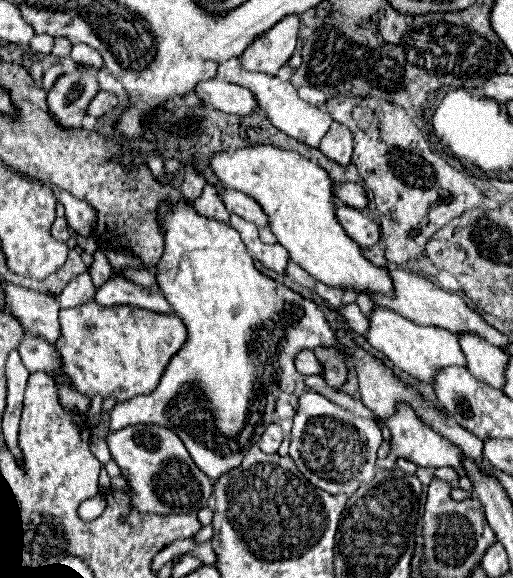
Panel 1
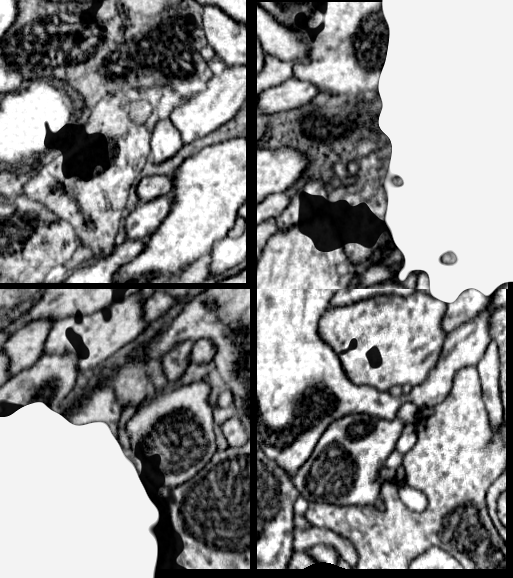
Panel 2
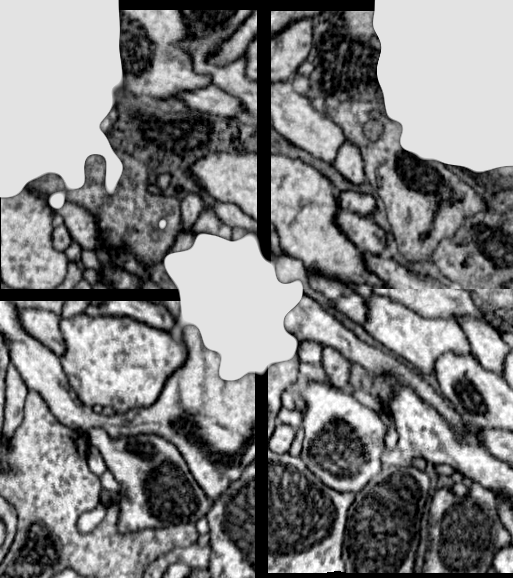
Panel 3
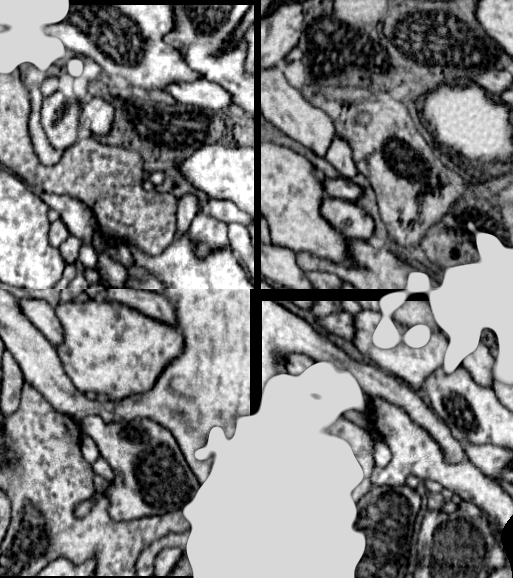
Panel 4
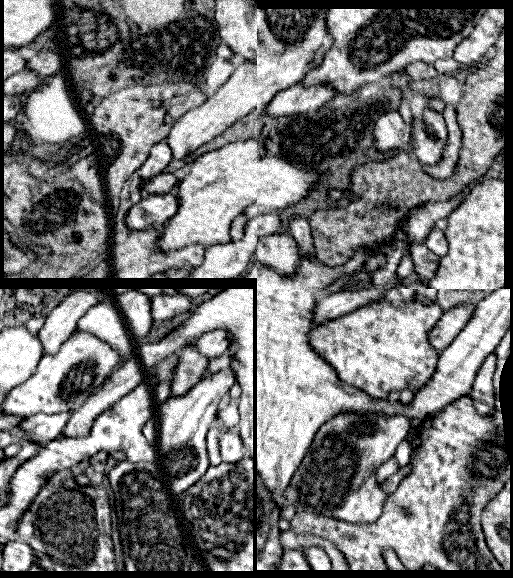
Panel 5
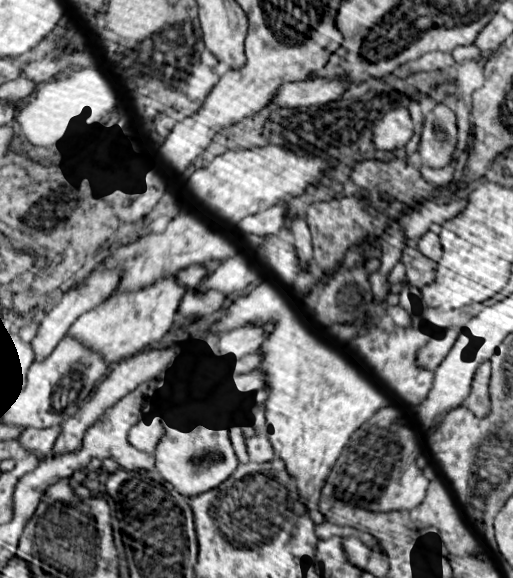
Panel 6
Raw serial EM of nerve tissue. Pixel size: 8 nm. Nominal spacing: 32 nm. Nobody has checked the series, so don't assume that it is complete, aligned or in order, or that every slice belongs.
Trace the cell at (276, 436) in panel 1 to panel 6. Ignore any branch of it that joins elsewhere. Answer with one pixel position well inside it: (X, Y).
(259, 450)

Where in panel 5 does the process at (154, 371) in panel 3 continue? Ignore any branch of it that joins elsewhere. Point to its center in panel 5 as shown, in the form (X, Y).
(383, 346)

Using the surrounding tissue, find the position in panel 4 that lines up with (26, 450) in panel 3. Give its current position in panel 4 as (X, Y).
(21, 437)

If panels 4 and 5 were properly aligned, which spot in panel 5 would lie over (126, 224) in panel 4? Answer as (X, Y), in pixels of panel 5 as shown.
(366, 236)

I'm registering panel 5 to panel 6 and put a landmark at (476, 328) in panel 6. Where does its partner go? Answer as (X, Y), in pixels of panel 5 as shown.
(485, 314)

